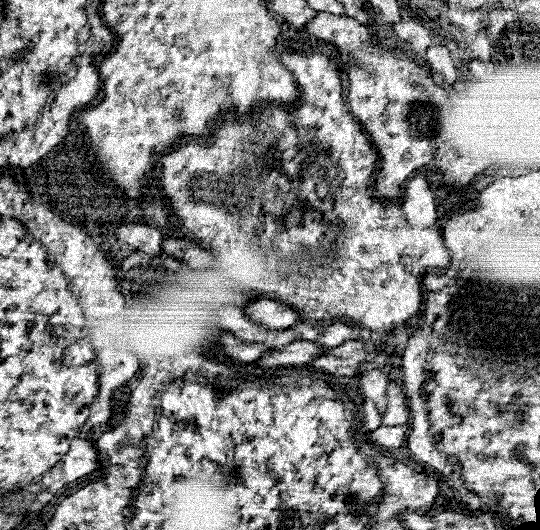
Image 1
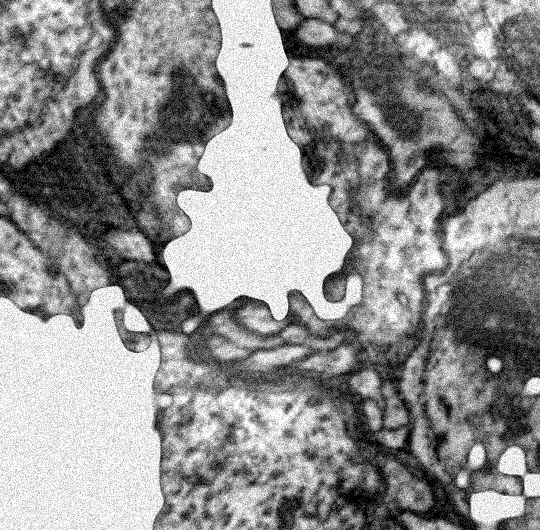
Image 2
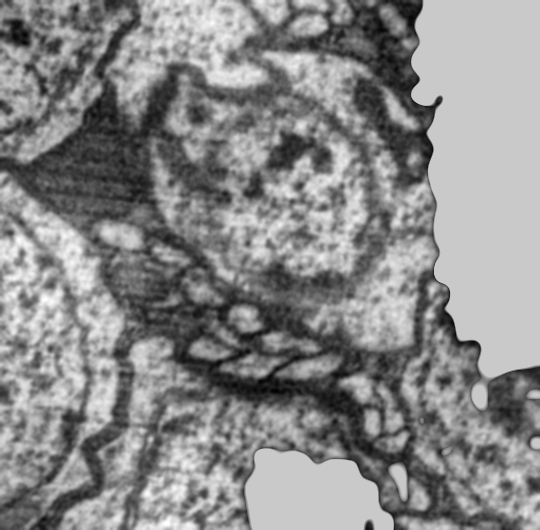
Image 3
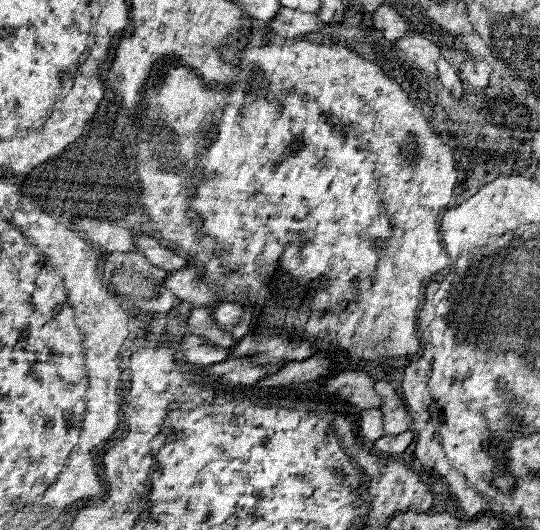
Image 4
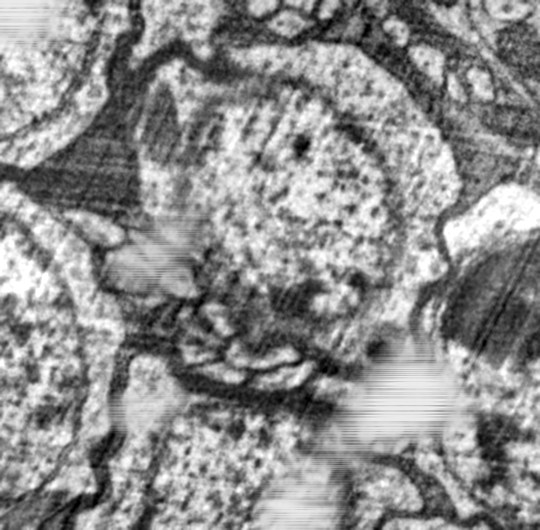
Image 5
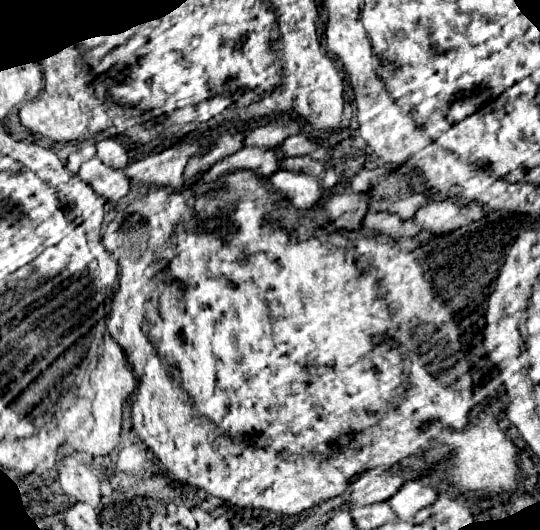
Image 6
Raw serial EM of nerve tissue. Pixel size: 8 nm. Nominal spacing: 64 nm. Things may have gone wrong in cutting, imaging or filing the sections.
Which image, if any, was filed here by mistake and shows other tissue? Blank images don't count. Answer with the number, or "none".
none

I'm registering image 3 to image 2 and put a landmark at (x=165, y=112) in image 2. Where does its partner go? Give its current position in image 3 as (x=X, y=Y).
(x=168, y=112)

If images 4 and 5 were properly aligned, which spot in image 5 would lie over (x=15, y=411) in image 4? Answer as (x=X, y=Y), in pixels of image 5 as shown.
(x=12, y=406)

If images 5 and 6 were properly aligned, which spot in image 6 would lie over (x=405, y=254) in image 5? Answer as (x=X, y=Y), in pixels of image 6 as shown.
(x=151, y=331)

